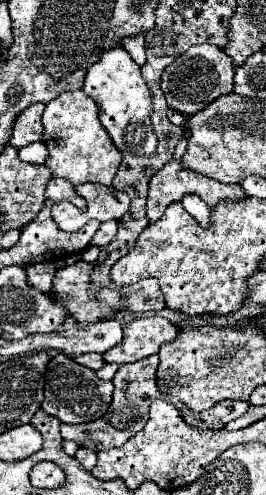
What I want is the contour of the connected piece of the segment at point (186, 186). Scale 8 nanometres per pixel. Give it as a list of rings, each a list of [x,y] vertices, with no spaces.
[[[184,135],[182,141],[176,145],[176,151],[174,151],[172,159],[156,173],[156,175],[152,177],[152,181],[150,181],[148,205],[146,205],[148,223],[156,223],[156,221],[162,217],[162,213],[166,211],[166,207],[168,207],[170,203],[174,203],[174,201],[180,201],[186,193],[196,193],[196,195],[200,195],[200,197],[208,203],[208,207],[216,205],[220,199],[238,201],[238,199],[244,199],[244,197],[246,197],[246,193],[242,191],[240,185],[224,185],[224,183],[218,183],[218,181],[214,181],[214,179],[210,179],[210,177],[206,177],[206,175],[192,173],[192,171],[184,171],[184,169],[180,167],[180,159],[182,159],[182,155],[184,155],[184,143],[186,143],[186,135]]]

